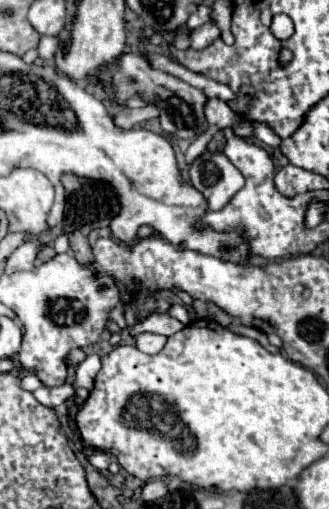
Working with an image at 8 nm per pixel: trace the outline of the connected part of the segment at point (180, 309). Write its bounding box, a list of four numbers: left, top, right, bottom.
[170,305,192,325]

